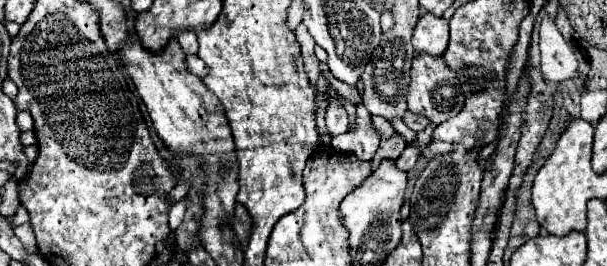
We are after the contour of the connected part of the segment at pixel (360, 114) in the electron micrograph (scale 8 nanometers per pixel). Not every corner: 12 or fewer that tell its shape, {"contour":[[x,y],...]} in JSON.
{"contour":[[357,103],[355,125],[332,138],[339,153],[371,161],[379,133],[371,113]]}

